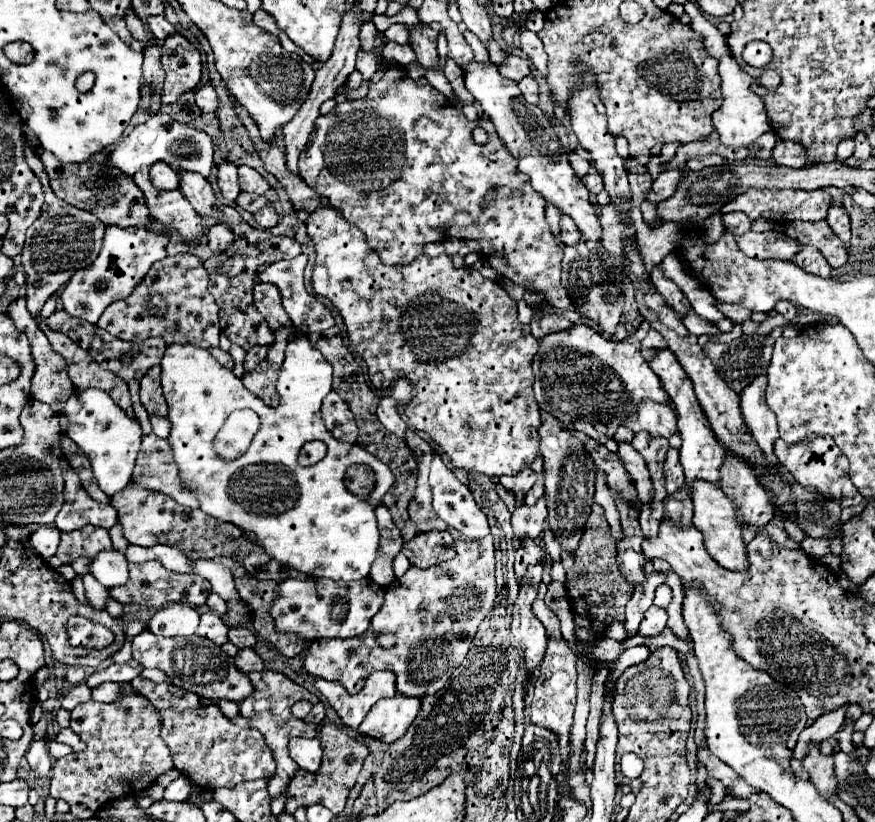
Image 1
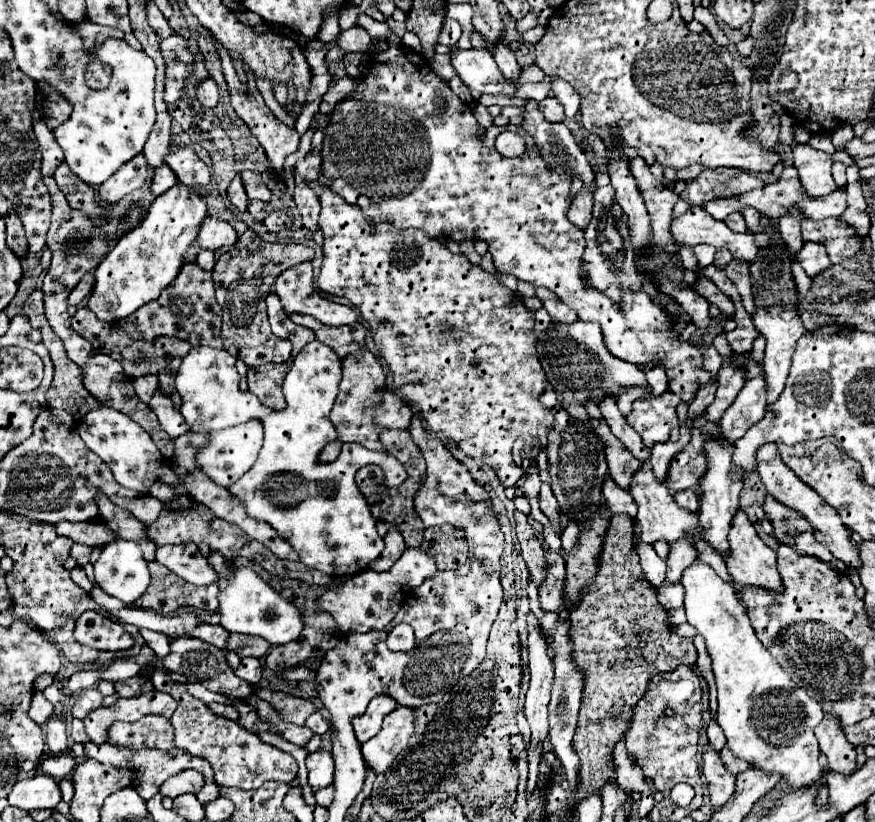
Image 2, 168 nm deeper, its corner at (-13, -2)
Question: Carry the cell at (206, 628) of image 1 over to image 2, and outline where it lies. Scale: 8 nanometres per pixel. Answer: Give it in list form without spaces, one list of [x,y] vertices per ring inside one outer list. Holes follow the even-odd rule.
[[[202,623],[202,627],[198,627],[198,631],[194,631],[194,635],[192,635],[192,637],[202,639],[202,641],[206,641],[206,643],[214,645],[214,647],[224,649],[228,635],[230,635],[230,633],[226,633],[226,629],[224,629],[224,627],[218,627],[218,625],[206,625],[206,623]]]

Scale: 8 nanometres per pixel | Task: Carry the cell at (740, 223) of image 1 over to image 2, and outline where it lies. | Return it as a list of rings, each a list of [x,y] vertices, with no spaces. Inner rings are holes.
[[[732,213],[724,219],[724,223],[732,229],[732,231],[738,231],[738,233],[744,233],[746,231],[746,223],[744,223],[744,217],[740,213]]]

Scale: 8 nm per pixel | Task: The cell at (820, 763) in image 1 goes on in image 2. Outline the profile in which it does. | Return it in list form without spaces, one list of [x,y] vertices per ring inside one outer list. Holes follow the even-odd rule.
[[[826,713],[822,723],[814,729],[820,751],[828,757],[828,765],[832,771],[850,775],[856,769],[856,749],[854,745],[846,743],[846,735],[842,735],[842,723],[836,715]]]

